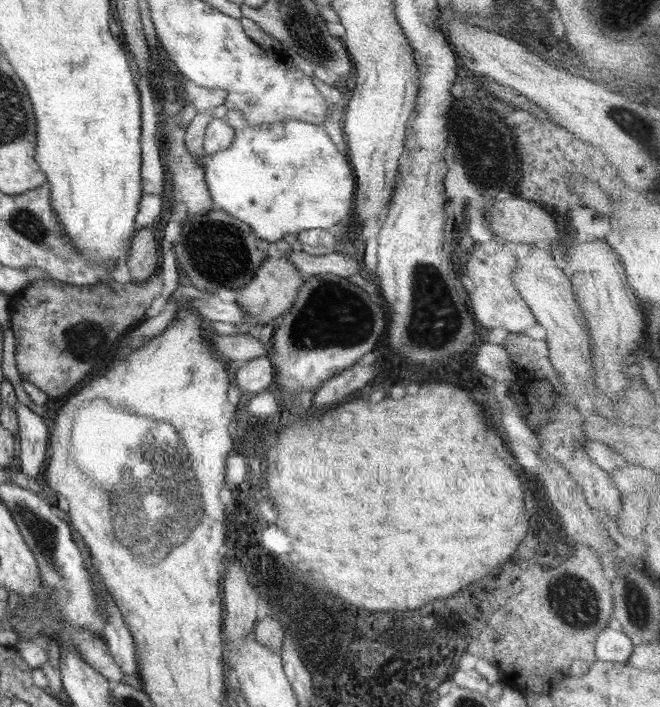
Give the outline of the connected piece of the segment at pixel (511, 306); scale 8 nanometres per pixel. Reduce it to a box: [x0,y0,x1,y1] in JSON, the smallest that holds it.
[464,239,537,332]

